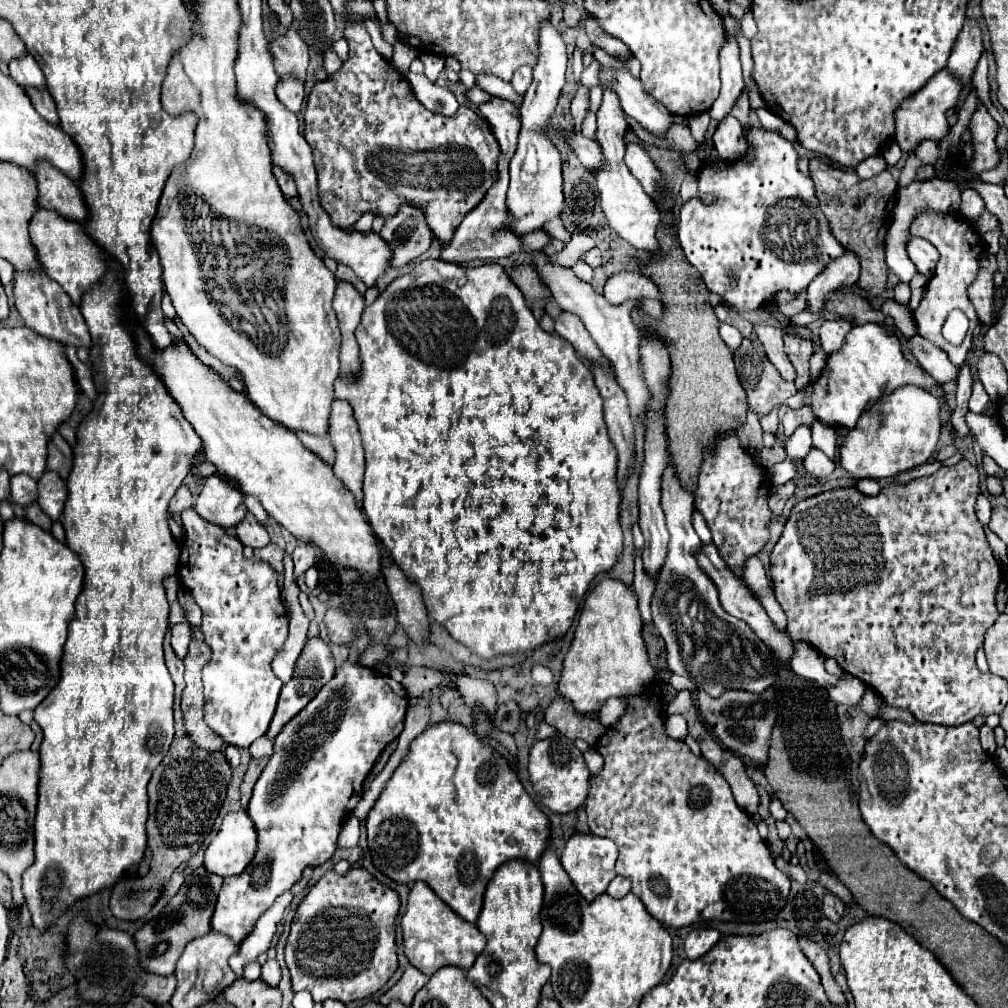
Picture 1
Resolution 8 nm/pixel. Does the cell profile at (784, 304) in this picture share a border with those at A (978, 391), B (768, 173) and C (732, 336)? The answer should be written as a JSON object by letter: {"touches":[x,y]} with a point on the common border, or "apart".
{"A":"apart","B":{"touches":[789,292]},"C":"apart"}

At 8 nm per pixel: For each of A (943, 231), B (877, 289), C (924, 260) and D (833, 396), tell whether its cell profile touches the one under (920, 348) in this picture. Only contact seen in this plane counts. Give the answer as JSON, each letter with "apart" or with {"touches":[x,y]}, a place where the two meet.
{"A":{"touches":[939,348]},"B":"apart","C":"apart","D":{"touches":[926,373]}}

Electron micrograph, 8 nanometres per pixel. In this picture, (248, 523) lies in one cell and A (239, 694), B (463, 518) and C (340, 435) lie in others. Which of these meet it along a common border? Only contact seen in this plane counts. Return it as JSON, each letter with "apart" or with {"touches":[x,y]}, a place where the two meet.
{"A":{"touches":[238,538]},"B":"apart","C":"apart"}

